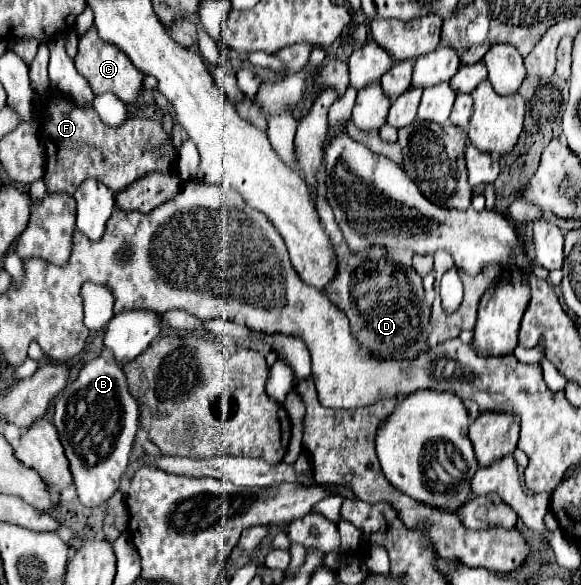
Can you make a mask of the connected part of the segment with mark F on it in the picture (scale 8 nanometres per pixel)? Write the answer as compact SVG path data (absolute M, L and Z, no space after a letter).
M49 96L45 98L43 106L45 120L39 136L42 137L47 156L45 184L49 192L73 194L75 188L79 188L87 178L95 178L107 188L119 192L147 172L165 170L157 168L155 146L167 144L169 136L158 121L128 118L123 126L111 128L99 120L93 108L77 108L63 96Z

